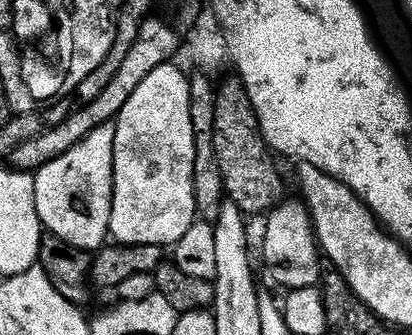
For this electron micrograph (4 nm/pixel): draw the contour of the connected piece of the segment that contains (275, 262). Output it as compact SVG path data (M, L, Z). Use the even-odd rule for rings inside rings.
M283 200L265 215L266 227L262 230L262 262L270 278L283 291L318 286L320 282L320 247L310 225L310 213L301 200Z

